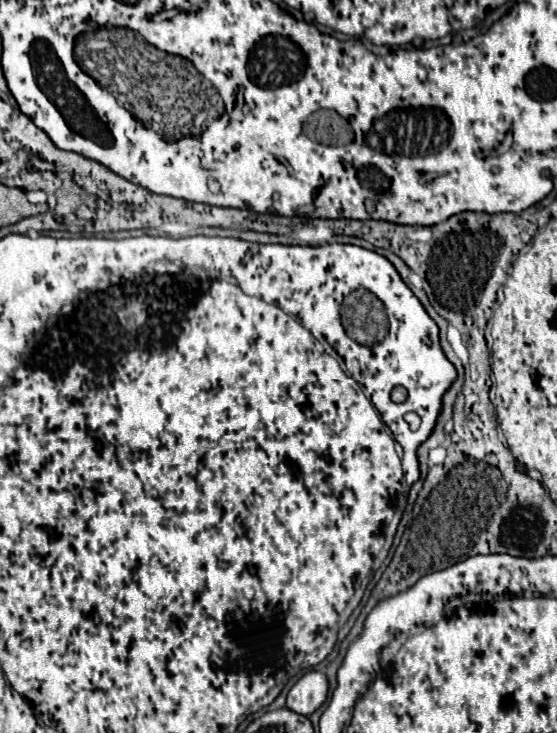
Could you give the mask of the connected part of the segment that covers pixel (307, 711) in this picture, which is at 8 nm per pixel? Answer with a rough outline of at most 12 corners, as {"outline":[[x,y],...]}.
{"outline":[[308,671],[288,693],[288,709],[312,715],[328,697],[328,679]]}

